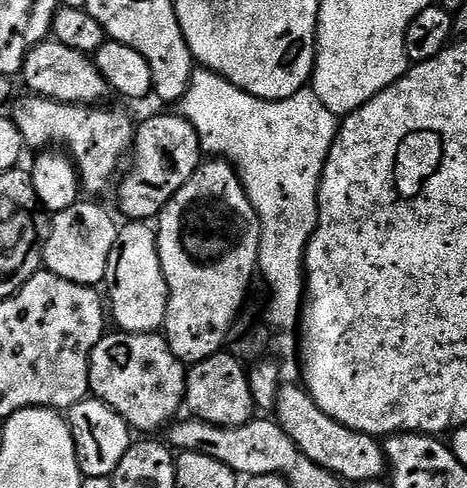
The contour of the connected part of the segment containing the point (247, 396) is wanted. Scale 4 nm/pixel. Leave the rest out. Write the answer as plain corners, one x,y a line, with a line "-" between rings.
234,353
208,354
207,357
198,359
194,365
187,371
185,406
195,413
192,415
198,421
224,428
234,428
252,421
257,407
253,400
249,374
244,363

